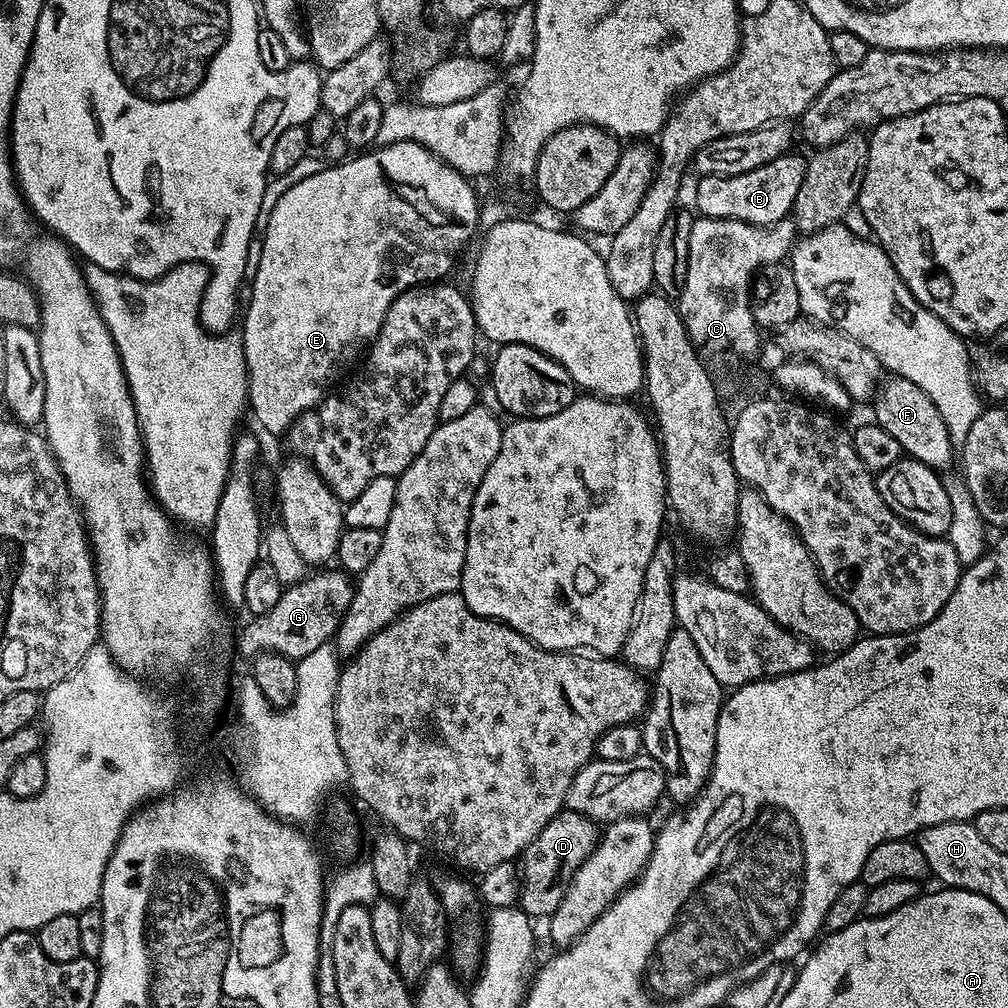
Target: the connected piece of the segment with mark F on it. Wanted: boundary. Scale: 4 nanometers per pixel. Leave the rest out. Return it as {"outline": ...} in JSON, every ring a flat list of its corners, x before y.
{"outline":[[892,376,885,379,879,385,874,397,875,404,875,423,880,424,882,430,886,430,886,434,890,434,890,438,894,438,894,442,898,442,901,453,907,454,911,459,921,460,928,468,935,468,937,470,944,470,944,467,951,462,954,449,946,430,946,424,942,422,942,414,938,414,938,406,934,406,934,402,929,396,922,390,918,390,918,386,914,386,914,382,910,382,901,376]]}

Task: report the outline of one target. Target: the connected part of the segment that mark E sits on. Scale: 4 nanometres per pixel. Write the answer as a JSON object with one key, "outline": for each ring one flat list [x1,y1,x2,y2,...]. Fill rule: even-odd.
{"outline":[[398,142,397,144,385,144,383,146,373,147,371,150,365,151,363,154,353,155,351,158,344,160,343,163,325,166,318,174,310,174,310,178,302,178,302,182,298,182,298,186,292,187,291,190,283,190,277,195,275,202,270,205,270,211,267,213,266,219,262,224,262,239,261,239,261,257,254,265,254,271,250,276,250,284,252,280,252,301,247,301,246,307,242,312,242,324,244,320,244,332,242,331,242,339,244,342,244,353,246,354,246,366,248,367,248,402,250,412,256,415,256,420,269,432,272,436,283,437,294,421,303,414,303,412,313,411,319,405,320,401,325,399,328,387,347,370,352,364,352,347,355,344,367,345,369,342,376,339,380,332,382,322,386,318,386,310,390,310,390,306,394,302,394,298,401,296,408,288,415,288,418,284,427,284,429,282,440,282,445,279,444,276,452,268,452,263,456,260,456,255,467,246,472,240,472,235,476,232,476,227,479,229,482,224,482,204,481,201,476,201,476,192,472,189,473,181,467,176,463,176,458,170,454,170,446,162,442,162,434,154,430,154,430,150,426,150,422,146,418,146,414,142]]}

